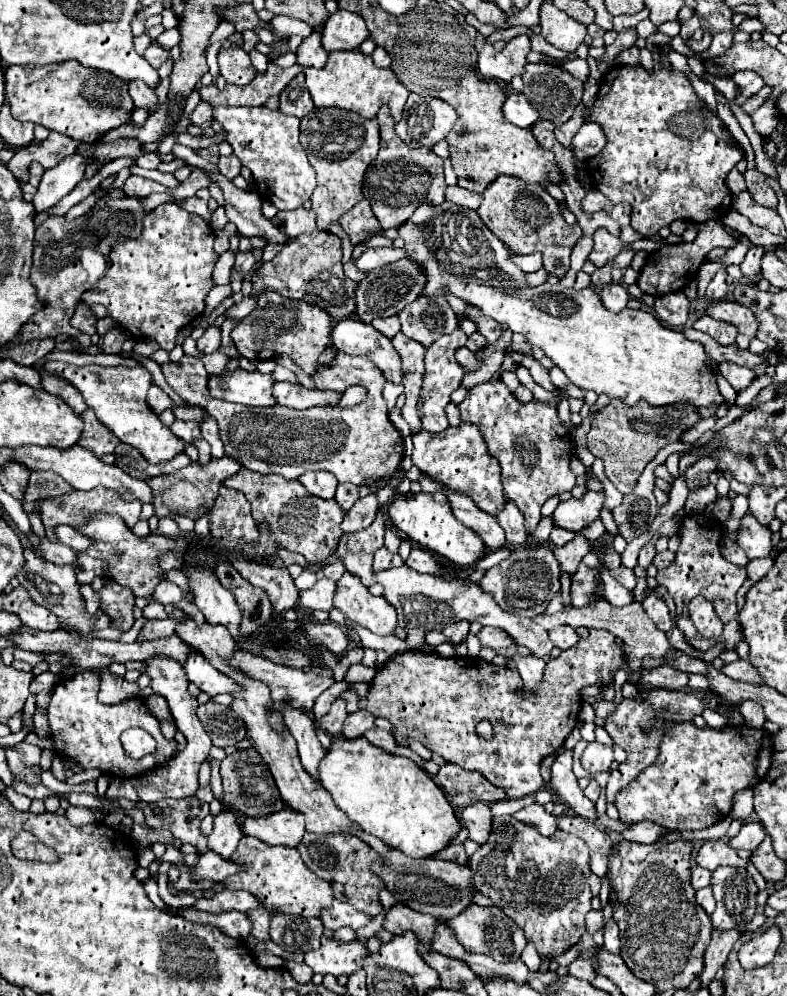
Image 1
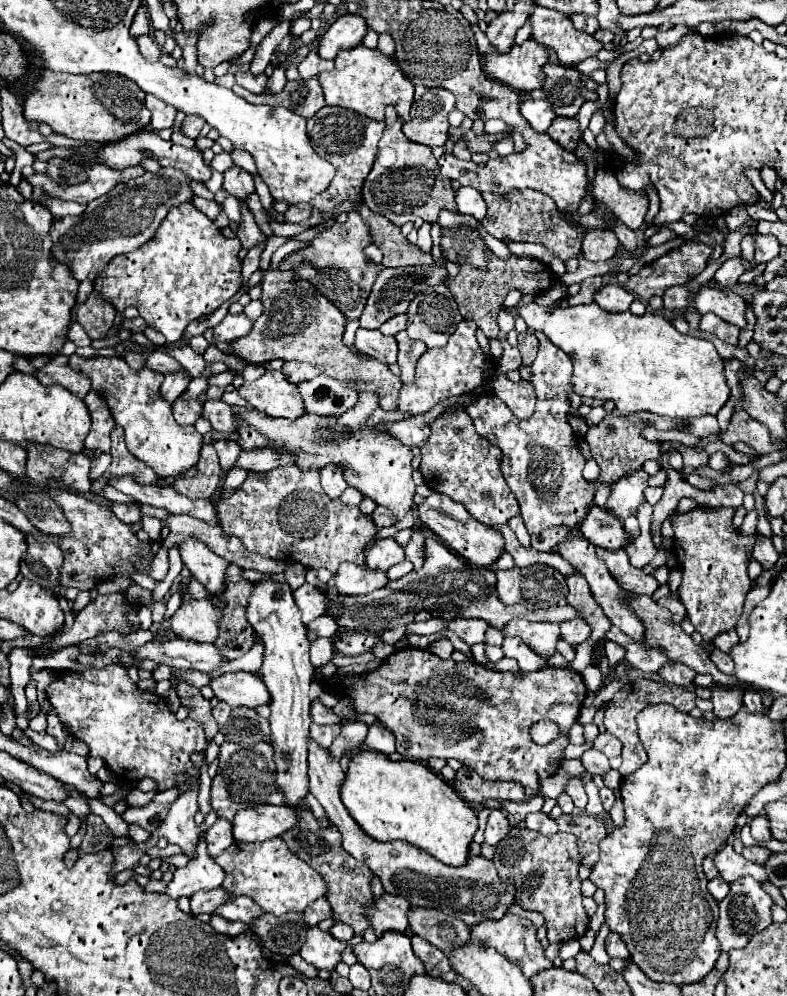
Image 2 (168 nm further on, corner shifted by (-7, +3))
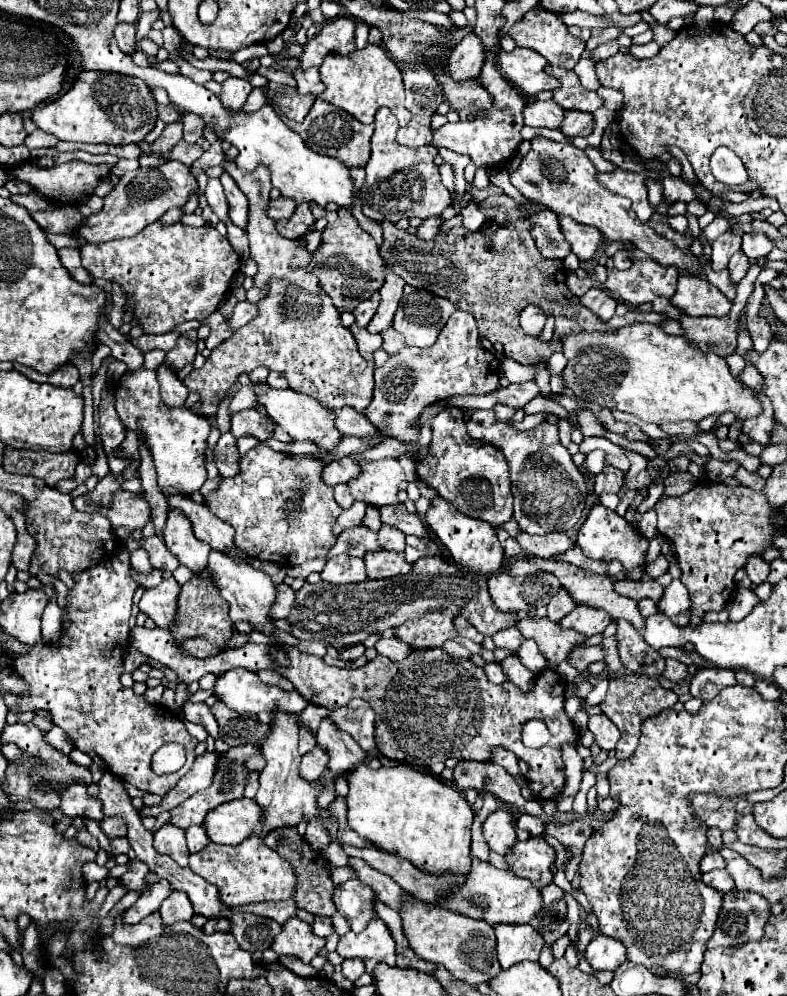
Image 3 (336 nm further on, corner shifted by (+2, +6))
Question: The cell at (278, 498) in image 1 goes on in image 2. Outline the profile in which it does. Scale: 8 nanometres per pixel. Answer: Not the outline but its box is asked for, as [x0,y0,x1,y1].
[216,465,378,573]

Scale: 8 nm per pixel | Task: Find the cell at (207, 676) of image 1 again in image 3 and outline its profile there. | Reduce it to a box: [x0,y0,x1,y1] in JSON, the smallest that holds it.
[213,670,309,714]

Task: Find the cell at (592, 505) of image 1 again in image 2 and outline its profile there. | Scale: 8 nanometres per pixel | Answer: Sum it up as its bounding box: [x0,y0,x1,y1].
[580,505,632,551]

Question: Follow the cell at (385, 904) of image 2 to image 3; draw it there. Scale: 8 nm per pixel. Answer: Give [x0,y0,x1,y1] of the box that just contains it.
[333,880,377,932]

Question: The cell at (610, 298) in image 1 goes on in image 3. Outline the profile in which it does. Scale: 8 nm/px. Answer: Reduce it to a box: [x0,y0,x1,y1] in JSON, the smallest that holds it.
[579,288,617,320]

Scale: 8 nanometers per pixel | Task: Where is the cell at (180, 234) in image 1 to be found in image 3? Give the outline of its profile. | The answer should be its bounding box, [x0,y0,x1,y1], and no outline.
[81,220,241,334]

